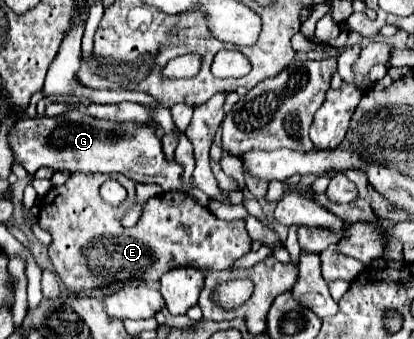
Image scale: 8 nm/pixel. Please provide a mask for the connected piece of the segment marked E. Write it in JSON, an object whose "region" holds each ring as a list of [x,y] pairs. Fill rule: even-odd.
{"region":[[[72,173],[64,185],[48,191],[38,213],[38,223],[52,235],[48,253],[54,273],[74,295],[86,295],[92,289],[104,289],[118,281],[158,281],[160,275],[172,267],[220,271],[232,267],[236,259],[250,251],[250,235],[244,219],[222,221],[186,191],[168,191],[150,197],[142,207],[138,223],[126,229],[122,217],[134,205],[136,183],[126,175]],[[110,177],[118,179],[128,191],[128,199],[122,207],[104,203],[98,193],[100,185]]]}

